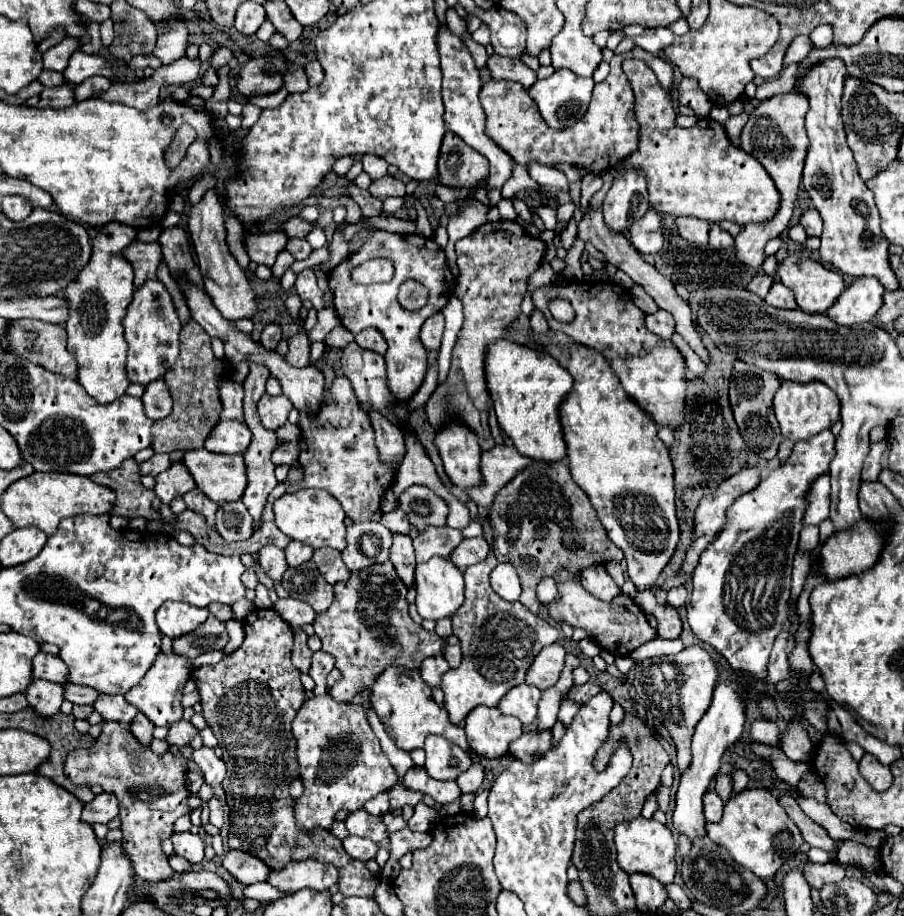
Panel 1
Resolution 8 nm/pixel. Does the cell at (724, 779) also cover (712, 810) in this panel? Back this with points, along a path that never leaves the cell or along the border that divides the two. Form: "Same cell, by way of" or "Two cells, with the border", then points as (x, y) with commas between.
Two cells, with the border (714, 790), (715, 793), (718, 794), (718, 796), (725, 803)

